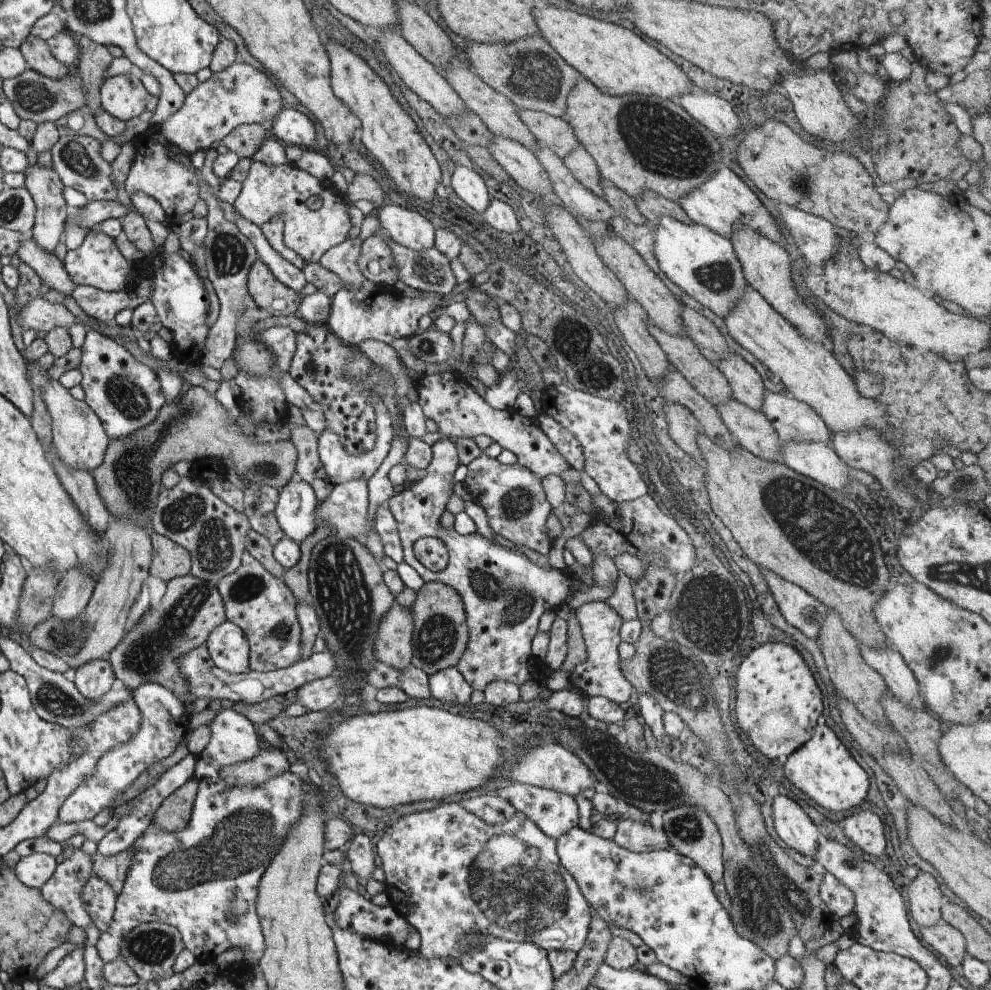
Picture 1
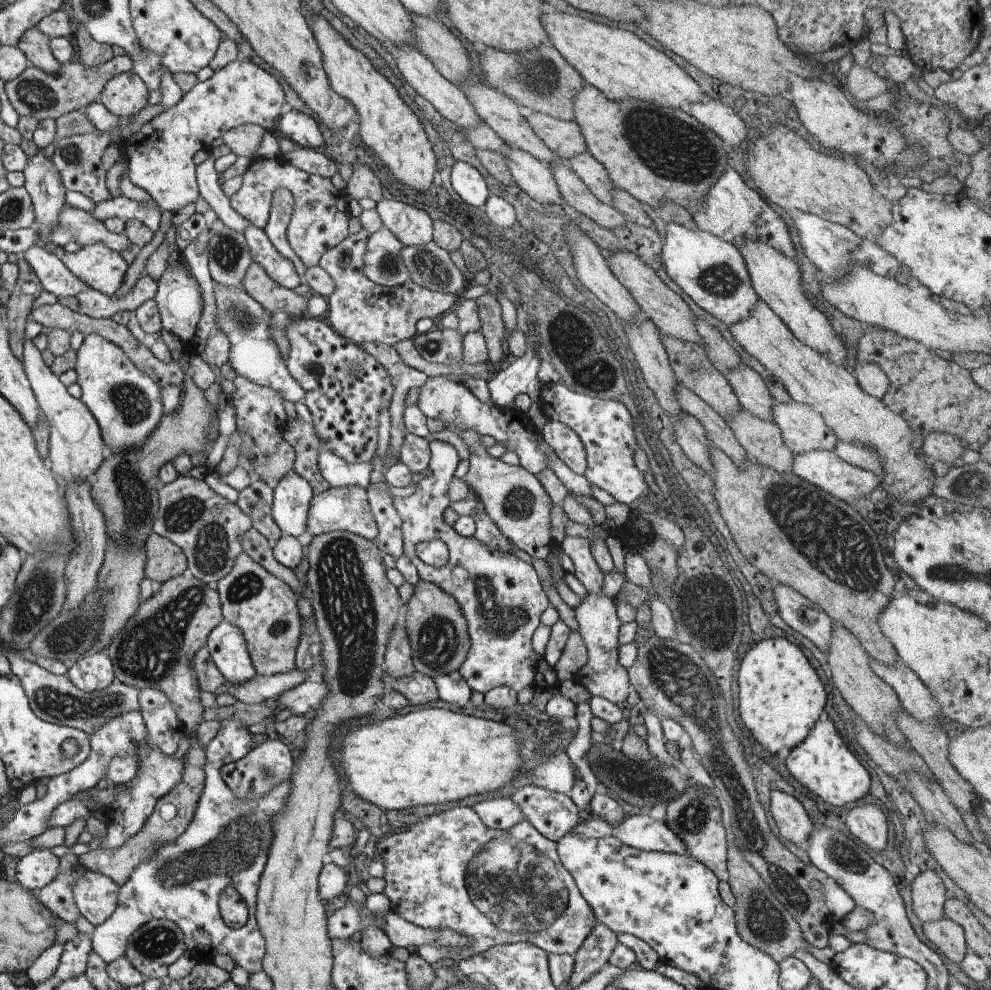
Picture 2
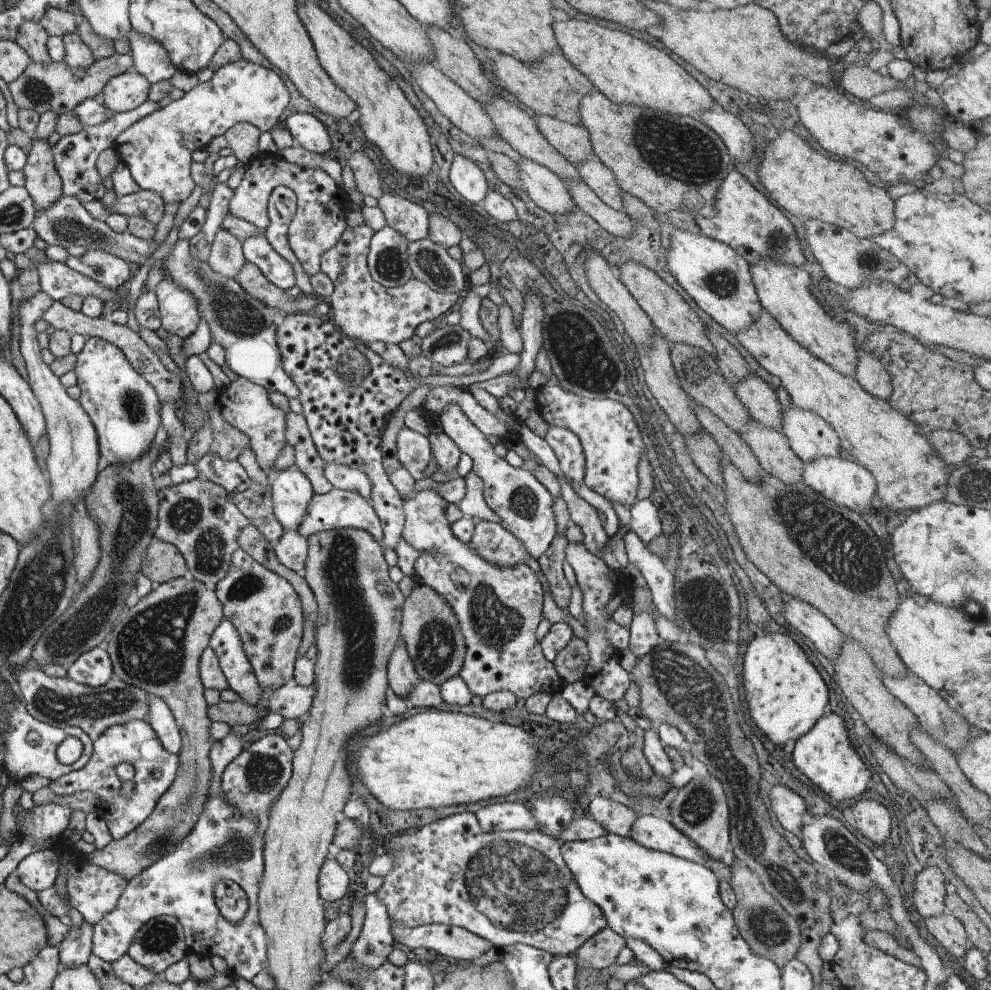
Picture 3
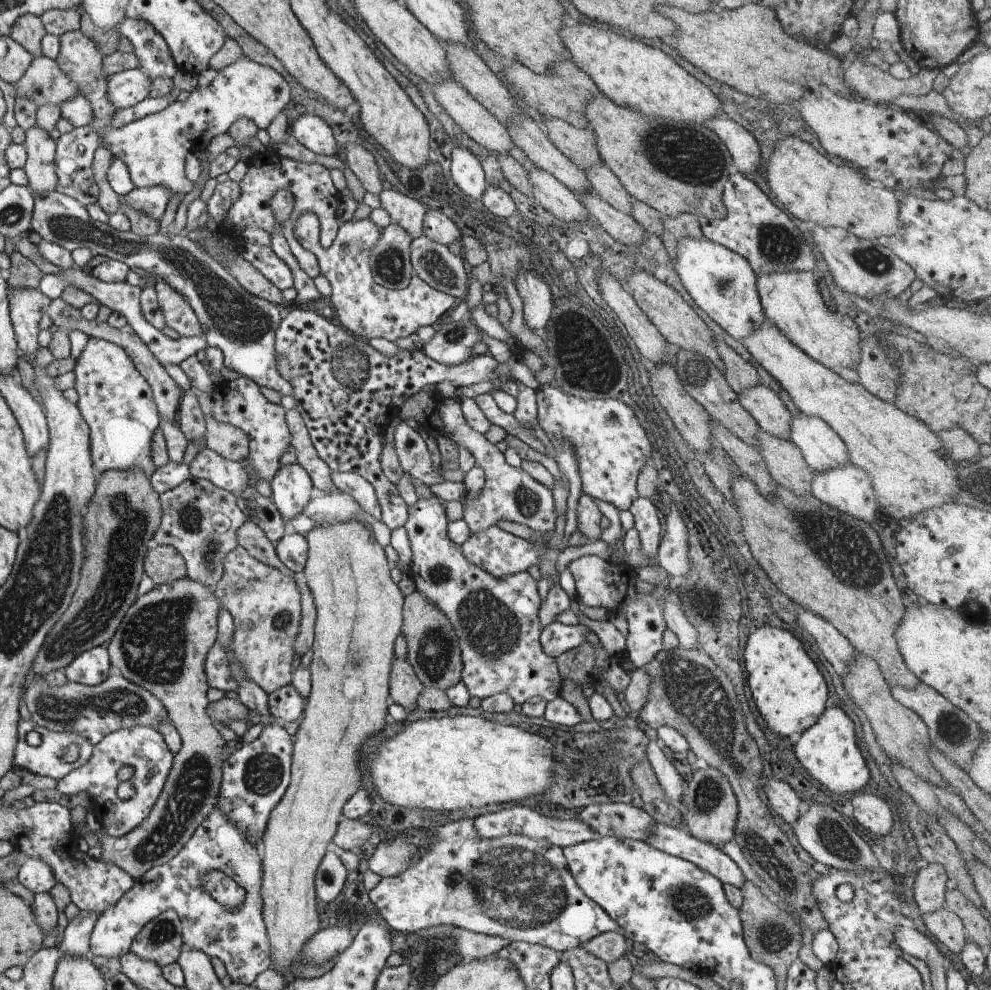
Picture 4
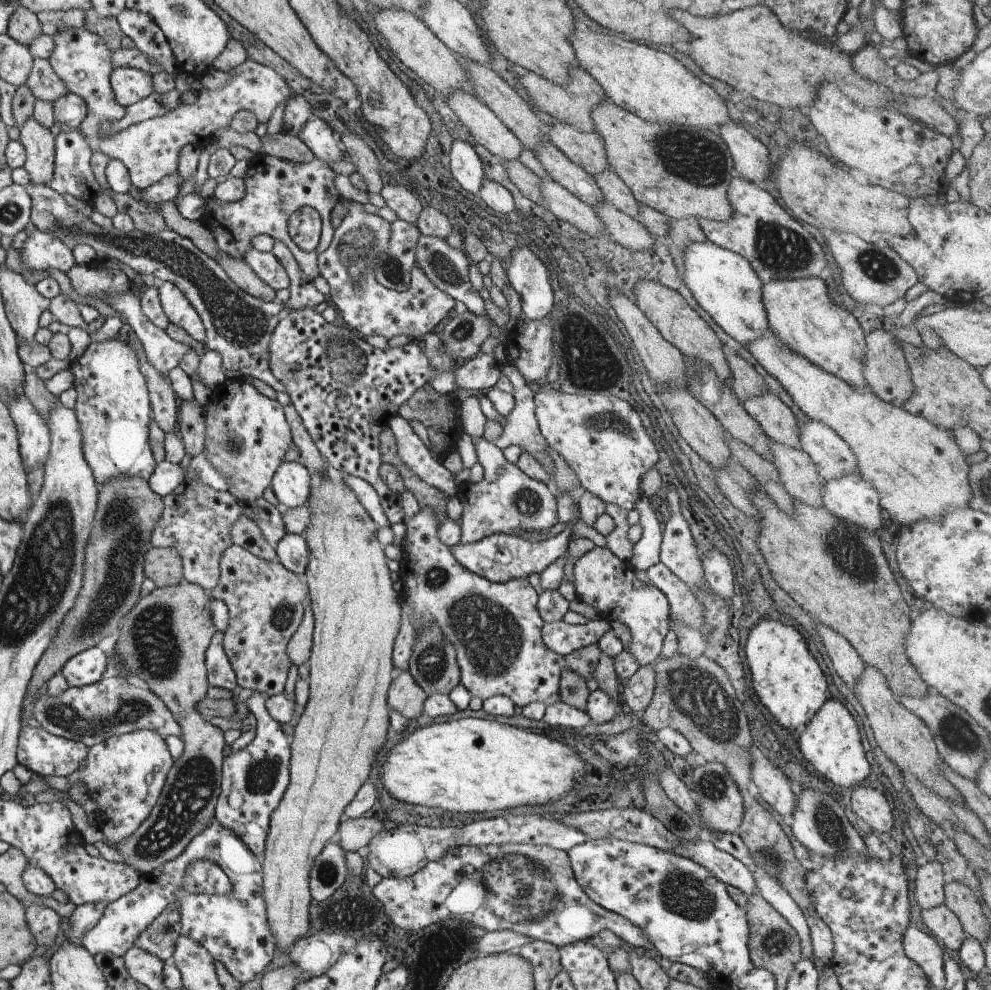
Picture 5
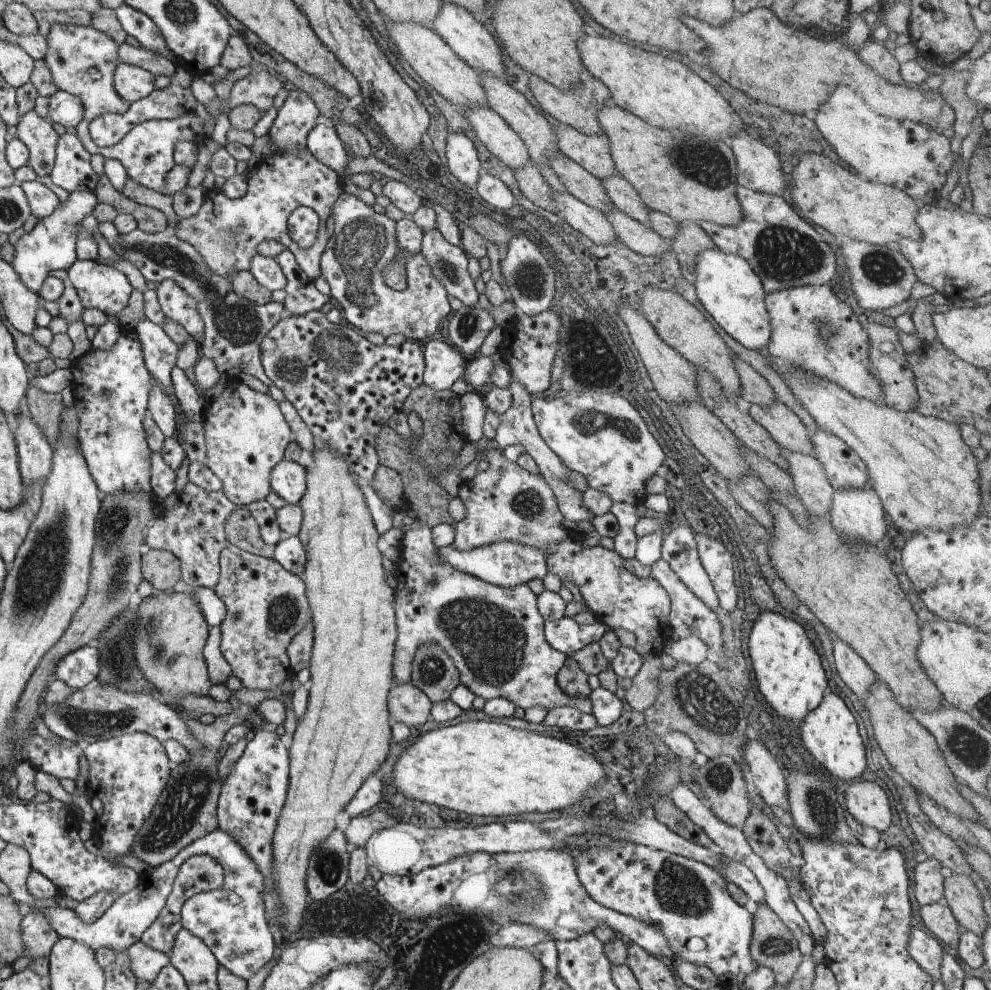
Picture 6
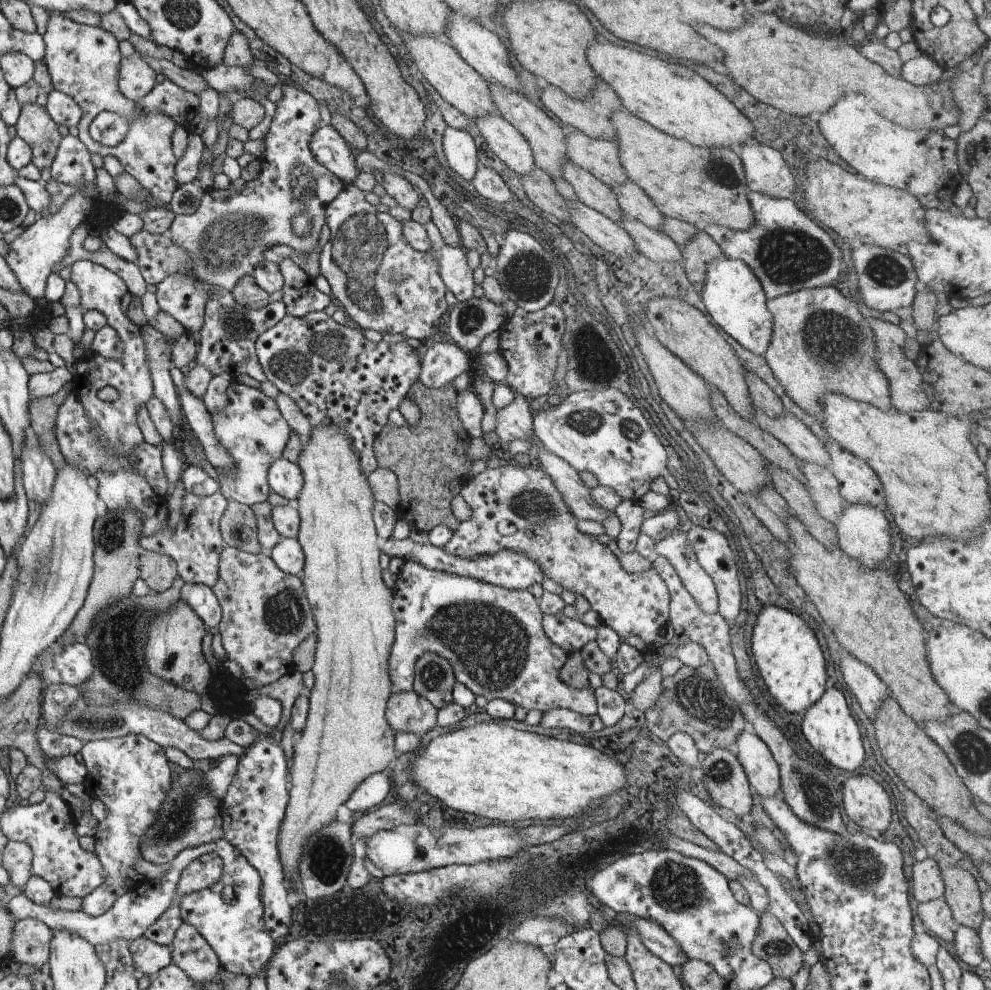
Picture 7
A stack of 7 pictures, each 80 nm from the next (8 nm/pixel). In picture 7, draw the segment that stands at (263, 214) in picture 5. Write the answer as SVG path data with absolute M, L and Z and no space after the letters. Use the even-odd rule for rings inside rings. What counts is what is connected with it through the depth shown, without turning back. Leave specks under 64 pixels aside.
M281 84L283 92L282 98L276 103L276 111L272 126L264 138L266 150L260 159L262 168L260 168L260 176L252 182L246 182L244 188L238 192L232 190L215 190L206 191L198 210L192 215L176 215L172 222L169 234L178 246L182 246L184 250L188 250L193 257L194 272L190 272L190 276L182 276L180 273L166 274L162 283L157 285L154 293L157 299L159 311L162 311L174 319L176 319L186 332L196 336L205 326L205 307L206 302L210 300L210 292L214 292L216 286L232 291L234 286L244 278L251 276L256 270L260 262L266 262L266 252L268 248L277 245L285 245L300 254L306 256L306 262L302 268L306 274L314 280L320 275L320 250L318 242L320 242L320 234L324 227L324 212L326 206L333 203L341 194L342 182L328 168L325 168L320 162L314 159L310 149L310 136L320 128L320 112L318 112L319 104L314 100L314 96L310 96L309 92L295 86L294 84ZM294 182L308 182L310 186L310 196L306 194L304 198L296 198L294 196ZM310 212L312 214L312 230L308 236L296 236L292 232L292 216L297 213Z

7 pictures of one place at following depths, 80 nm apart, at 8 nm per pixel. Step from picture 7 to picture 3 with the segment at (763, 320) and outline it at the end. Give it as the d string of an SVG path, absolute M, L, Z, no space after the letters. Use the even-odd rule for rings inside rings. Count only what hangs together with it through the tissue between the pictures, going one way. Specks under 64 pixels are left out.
M678 228L672 234L671 242L666 264L680 287L684 288L684 295L689 301L734 334L750 328L760 318L763 307L752 280L750 265L736 250L703 233L692 234Z

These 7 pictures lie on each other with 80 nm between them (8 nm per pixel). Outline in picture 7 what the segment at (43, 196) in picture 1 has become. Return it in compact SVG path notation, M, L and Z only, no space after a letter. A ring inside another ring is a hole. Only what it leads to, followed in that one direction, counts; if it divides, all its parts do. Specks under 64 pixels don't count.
M24 104L15 125L18 137L32 150L32 161L38 170L51 168L60 145L58 125L47 114L45 108L35 104Z

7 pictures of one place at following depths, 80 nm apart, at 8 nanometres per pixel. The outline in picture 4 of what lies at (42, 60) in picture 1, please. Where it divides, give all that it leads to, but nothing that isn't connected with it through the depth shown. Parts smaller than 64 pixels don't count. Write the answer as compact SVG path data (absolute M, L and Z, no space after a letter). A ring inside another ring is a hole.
M34 14L22 15L16 22L10 37L26 48L33 57L44 56L42 54L42 40L47 31L41 22L41 18Z

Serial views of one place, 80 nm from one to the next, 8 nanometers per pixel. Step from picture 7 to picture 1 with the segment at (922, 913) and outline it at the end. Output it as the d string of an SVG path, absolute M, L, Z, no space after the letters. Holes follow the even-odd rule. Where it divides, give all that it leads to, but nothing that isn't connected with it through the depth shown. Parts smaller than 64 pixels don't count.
M941 920L938 924L920 929L922 940L946 962L960 969L965 959L965 939L960 930Z

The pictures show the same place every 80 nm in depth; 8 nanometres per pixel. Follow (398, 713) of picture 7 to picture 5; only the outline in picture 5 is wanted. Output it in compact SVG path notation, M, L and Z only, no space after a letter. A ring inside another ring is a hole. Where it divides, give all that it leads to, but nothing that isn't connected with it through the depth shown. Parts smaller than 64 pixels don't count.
M396 670L390 684L387 702L391 709L400 712L404 718L416 720L424 712L427 695L416 683L409 670Z

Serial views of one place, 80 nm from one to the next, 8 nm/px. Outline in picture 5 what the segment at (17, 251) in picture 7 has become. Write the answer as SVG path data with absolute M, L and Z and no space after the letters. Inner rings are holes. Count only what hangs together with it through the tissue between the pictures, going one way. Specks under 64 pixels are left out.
M34 230L24 242L20 258L28 270L60 270L68 273L75 266L73 250L70 250L62 240L56 240L52 232Z

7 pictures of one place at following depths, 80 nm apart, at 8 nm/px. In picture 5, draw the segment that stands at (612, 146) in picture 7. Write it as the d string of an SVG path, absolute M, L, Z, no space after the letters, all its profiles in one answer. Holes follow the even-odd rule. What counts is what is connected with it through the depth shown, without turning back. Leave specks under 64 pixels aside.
M558 121L551 126L549 140L568 160L592 176L610 169L604 140L595 131L581 132Z

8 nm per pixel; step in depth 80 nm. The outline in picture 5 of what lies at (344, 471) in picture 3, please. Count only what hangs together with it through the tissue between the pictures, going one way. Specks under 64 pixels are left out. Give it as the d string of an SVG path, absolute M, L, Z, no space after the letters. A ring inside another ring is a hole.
M344 473L344 476L342 476L342 482L344 482L344 484L346 484L354 494L356 494L358 502L362 504L364 510L366 510L367 514L372 518L372 520L374 520L377 527L389 526L380 498L376 490L374 490L366 480L361 480L355 475L347 475Z

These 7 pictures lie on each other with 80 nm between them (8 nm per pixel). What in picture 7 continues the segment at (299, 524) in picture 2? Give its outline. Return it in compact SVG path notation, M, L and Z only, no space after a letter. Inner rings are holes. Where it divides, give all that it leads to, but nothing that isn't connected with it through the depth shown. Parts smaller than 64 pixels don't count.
M282 457L274 460L269 468L269 486L272 492L295 503L305 486L305 478L301 472L301 466Z

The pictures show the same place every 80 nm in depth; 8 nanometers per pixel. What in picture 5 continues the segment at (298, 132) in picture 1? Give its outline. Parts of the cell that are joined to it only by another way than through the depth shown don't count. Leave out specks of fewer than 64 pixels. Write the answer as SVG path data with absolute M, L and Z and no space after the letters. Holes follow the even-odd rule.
M311 117L302 126L298 138L314 153L317 159L325 163L342 160L342 156L344 156L336 144L336 140L334 140L334 132L320 118L313 120Z

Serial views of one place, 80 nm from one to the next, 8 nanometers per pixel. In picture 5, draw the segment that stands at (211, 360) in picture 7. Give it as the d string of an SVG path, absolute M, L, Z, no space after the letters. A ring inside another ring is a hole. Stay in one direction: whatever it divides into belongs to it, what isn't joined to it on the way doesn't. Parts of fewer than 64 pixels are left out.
M29 183L25 189L33 198L31 221L36 230L52 232L54 238L62 240L70 250L78 244L88 244L96 250L98 259L116 259L142 276L154 276L157 283L170 281L185 294L201 316L205 326L205 348L222 356L224 370L240 372L242 378L250 376L261 380L276 393L285 392L284 384L274 376L269 366L270 340L280 323L279 312L284 308L282 302L265 302L250 296L238 288L216 260L201 252L192 240L172 230L165 228L153 233L142 233L136 229L130 233L104 230L49 186Z

